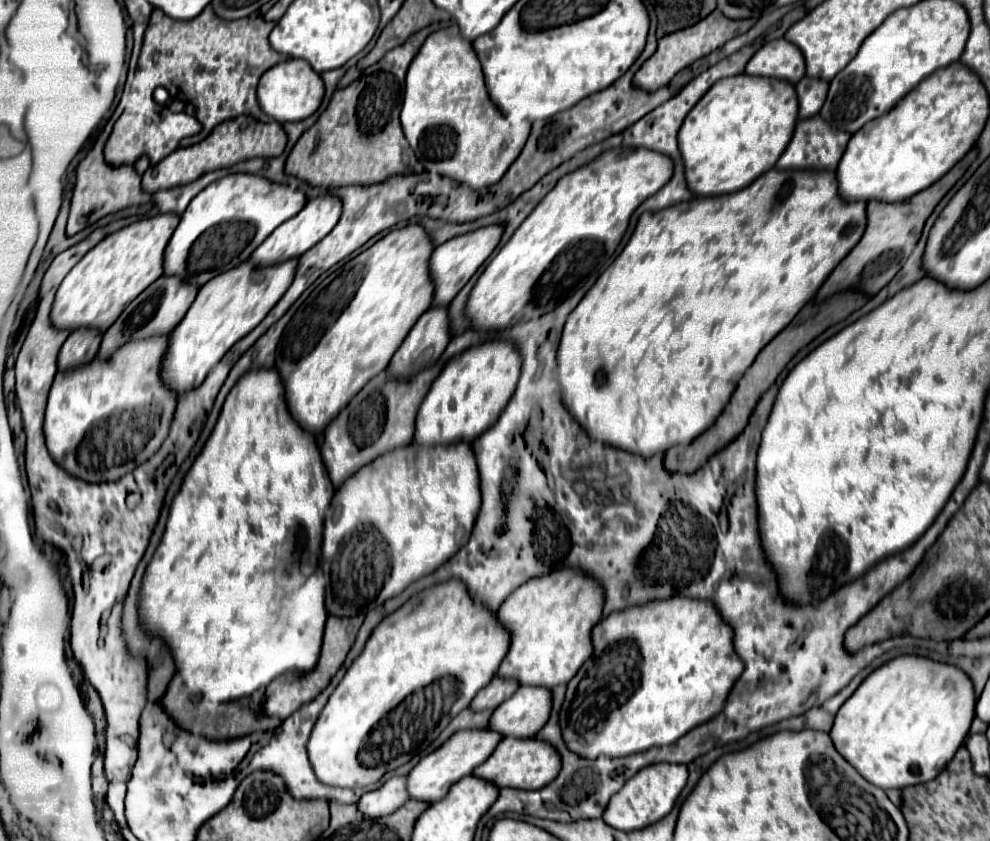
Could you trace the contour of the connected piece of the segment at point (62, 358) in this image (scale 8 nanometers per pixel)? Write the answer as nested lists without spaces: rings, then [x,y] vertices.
[[[88,328],[88,330],[74,330],[66,342],[62,344],[60,356],[58,356],[58,370],[68,370],[72,366],[90,362],[102,342],[102,332]]]

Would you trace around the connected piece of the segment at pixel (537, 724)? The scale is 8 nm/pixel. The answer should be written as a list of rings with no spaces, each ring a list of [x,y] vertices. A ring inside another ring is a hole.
[[[520,686],[512,698],[502,702],[492,714],[488,728],[504,736],[532,738],[548,722],[552,712],[552,692],[542,686]]]

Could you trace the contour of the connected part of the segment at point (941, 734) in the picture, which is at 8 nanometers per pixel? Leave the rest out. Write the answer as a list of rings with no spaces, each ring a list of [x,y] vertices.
[[[904,654],[876,668],[858,686],[858,690],[838,710],[830,734],[836,750],[840,750],[840,754],[844,754],[844,758],[848,758],[848,762],[852,762],[852,766],[856,766],[856,770],[868,778],[868,782],[880,786],[882,790],[904,788],[928,782],[946,768],[950,758],[968,736],[974,720],[974,708],[974,684],[964,670],[924,656]]]

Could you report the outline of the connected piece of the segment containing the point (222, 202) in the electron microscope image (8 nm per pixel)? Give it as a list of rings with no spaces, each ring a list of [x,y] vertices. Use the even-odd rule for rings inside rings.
[[[228,174],[206,186],[186,208],[174,230],[166,254],[164,274],[204,286],[214,276],[248,260],[252,252],[284,220],[296,216],[306,204],[300,188],[272,182],[256,174]]]

